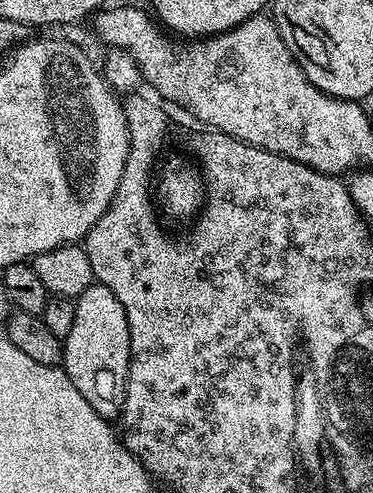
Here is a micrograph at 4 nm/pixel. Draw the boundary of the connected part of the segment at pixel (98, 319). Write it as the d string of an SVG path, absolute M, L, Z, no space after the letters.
M89 285L75 300L76 319L64 338L62 365L76 391L92 403L100 416L114 419L122 412L126 398L126 380L130 374L130 332L124 307L108 287Z

